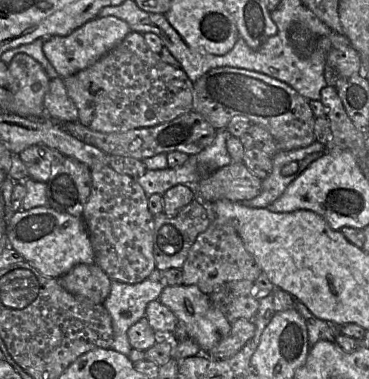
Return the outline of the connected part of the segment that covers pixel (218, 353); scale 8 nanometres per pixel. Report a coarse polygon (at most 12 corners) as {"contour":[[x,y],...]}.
{"contour":[[237,319],[230,334],[205,353],[213,360],[234,356],[255,334],[253,321]]}

